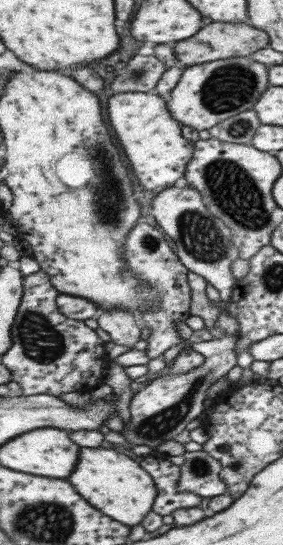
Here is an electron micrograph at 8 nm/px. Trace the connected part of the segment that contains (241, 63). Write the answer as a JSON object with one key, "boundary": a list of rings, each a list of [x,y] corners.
{"boundary":[[[246,57],[217,59],[185,67],[170,91],[167,111],[180,123],[197,131],[209,129],[233,115],[252,109],[260,93],[267,87],[267,66]]]}

